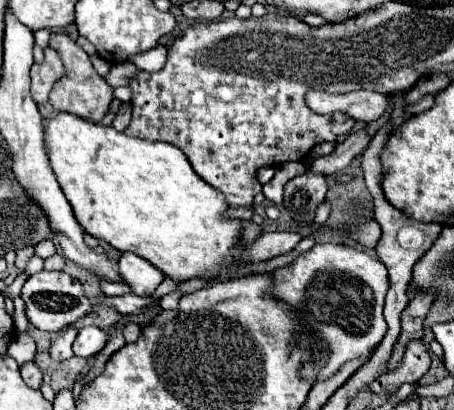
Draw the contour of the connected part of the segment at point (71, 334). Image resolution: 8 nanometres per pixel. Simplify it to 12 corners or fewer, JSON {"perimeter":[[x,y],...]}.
{"perimeter":[[72,326],[48,348],[52,362],[64,362],[74,356],[72,342],[78,330]]}

